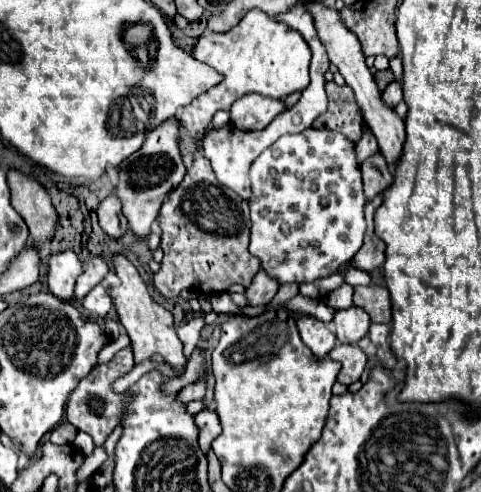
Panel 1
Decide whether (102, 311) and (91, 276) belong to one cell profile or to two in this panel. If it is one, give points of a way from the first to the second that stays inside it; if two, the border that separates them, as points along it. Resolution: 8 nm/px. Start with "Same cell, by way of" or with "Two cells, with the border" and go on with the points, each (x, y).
Two cells, with the border (79, 302), (92, 289), (94, 289), (94, 287), (98, 285), (98, 283), (102, 282)

